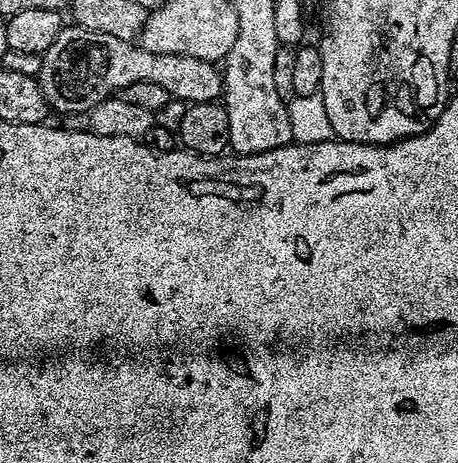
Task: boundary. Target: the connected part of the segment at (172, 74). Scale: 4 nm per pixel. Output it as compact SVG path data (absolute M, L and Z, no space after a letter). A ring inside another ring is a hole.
M77 25L63 26L60 37L52 41L46 54L41 56L42 64L37 73L37 81L46 98L47 108L51 112L63 111L66 115L89 113L100 101L117 96L128 85L136 85L136 81L152 81L168 89L171 97L181 99L183 103L213 103L223 98L222 71L215 64L188 57L187 55L161 55L146 51L128 39L112 37L112 33L96 33L86 31Z

